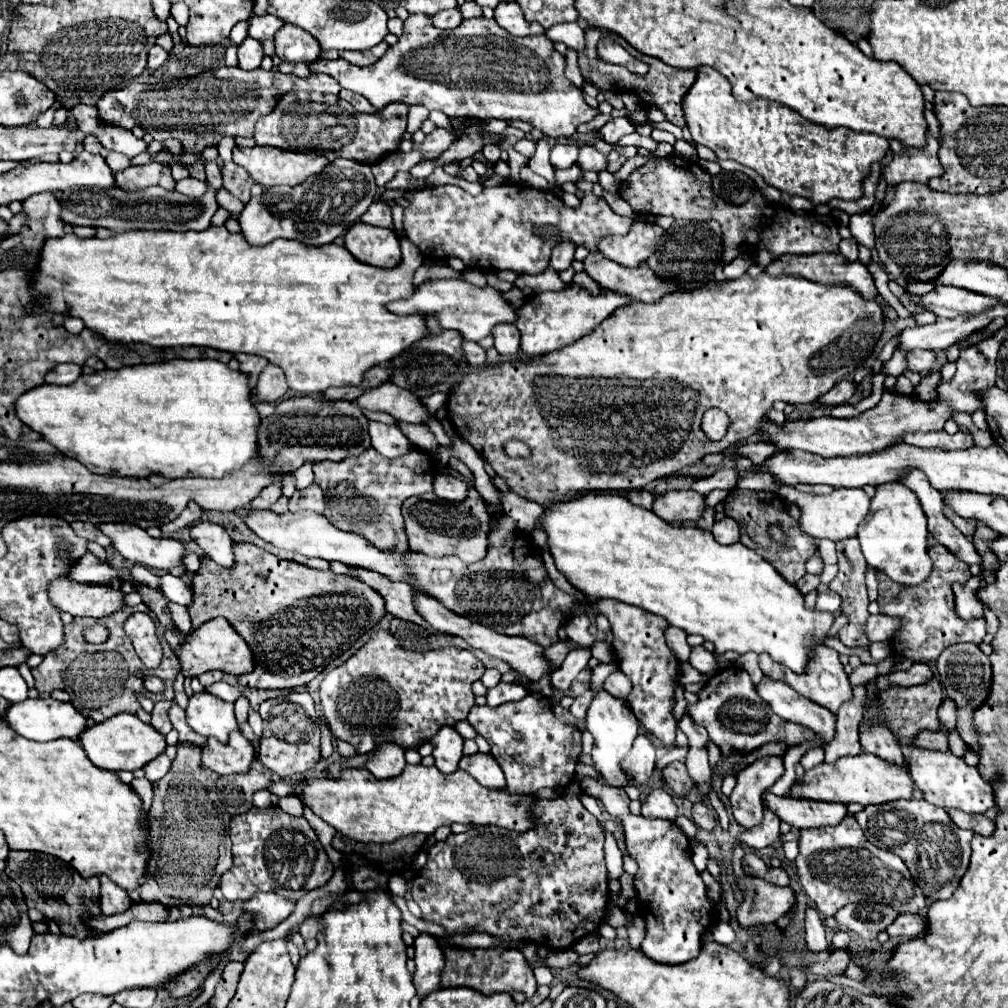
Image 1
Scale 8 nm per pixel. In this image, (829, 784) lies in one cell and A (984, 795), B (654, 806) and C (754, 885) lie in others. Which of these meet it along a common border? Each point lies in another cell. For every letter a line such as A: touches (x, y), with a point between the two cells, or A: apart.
A: touches (910, 776)
B: apart
C: apart

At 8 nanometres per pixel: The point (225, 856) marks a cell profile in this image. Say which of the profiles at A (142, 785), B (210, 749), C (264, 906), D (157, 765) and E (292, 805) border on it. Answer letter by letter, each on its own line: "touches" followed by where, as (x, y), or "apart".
A: touches (152, 798)
B: touches (211, 769)
C: apart
D: touches (166, 774)
E: apart

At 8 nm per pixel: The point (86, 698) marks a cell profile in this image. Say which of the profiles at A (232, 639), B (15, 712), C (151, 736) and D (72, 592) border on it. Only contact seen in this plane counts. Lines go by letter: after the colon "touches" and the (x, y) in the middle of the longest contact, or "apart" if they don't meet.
A: touches (179, 661)
B: touches (79, 712)
C: touches (118, 714)
D: touches (115, 613)

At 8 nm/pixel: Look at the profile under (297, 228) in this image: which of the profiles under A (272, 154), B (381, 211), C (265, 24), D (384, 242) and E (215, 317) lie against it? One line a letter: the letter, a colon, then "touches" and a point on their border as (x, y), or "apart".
A: touches (299, 183)
B: touches (369, 206)
C: apart
D: touches (350, 226)
E: touches (283, 238)

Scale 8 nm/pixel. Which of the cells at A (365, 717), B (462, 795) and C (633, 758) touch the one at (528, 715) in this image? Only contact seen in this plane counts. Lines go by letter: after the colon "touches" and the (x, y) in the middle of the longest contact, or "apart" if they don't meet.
A: touches (470, 710)
B: touches (518, 793)
C: apart

